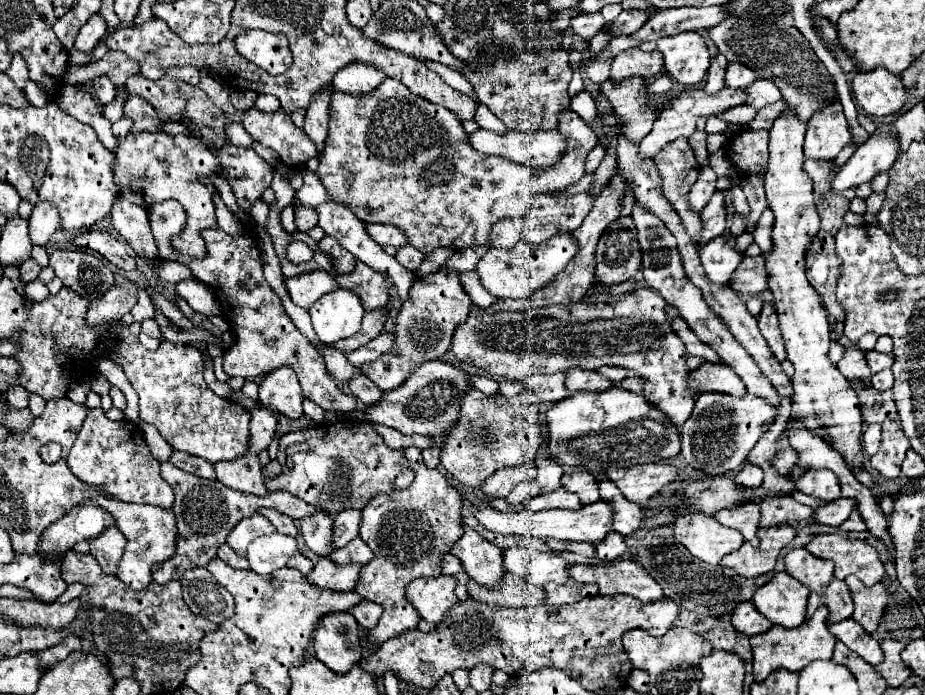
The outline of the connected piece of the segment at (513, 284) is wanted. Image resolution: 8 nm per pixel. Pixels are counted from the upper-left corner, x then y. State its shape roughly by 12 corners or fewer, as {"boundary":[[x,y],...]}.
{"boundary":[[572,233],[488,249],[476,271],[498,299],[524,299],[576,255]]}

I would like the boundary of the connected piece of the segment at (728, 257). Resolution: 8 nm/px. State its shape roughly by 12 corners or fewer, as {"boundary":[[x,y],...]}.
{"boundary":[[714,237],[700,251],[706,277],[728,285],[744,259],[724,237]]}

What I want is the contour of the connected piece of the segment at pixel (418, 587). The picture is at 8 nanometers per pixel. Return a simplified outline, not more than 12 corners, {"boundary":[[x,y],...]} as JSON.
{"boundary":[[454,575],[414,579],[408,599],[428,623],[442,625],[460,599]]}

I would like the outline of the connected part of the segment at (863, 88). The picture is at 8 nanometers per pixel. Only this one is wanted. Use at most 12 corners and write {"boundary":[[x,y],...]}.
{"boundary":[[878,67],[856,73],[856,103],[868,115],[902,109],[898,75]]}

